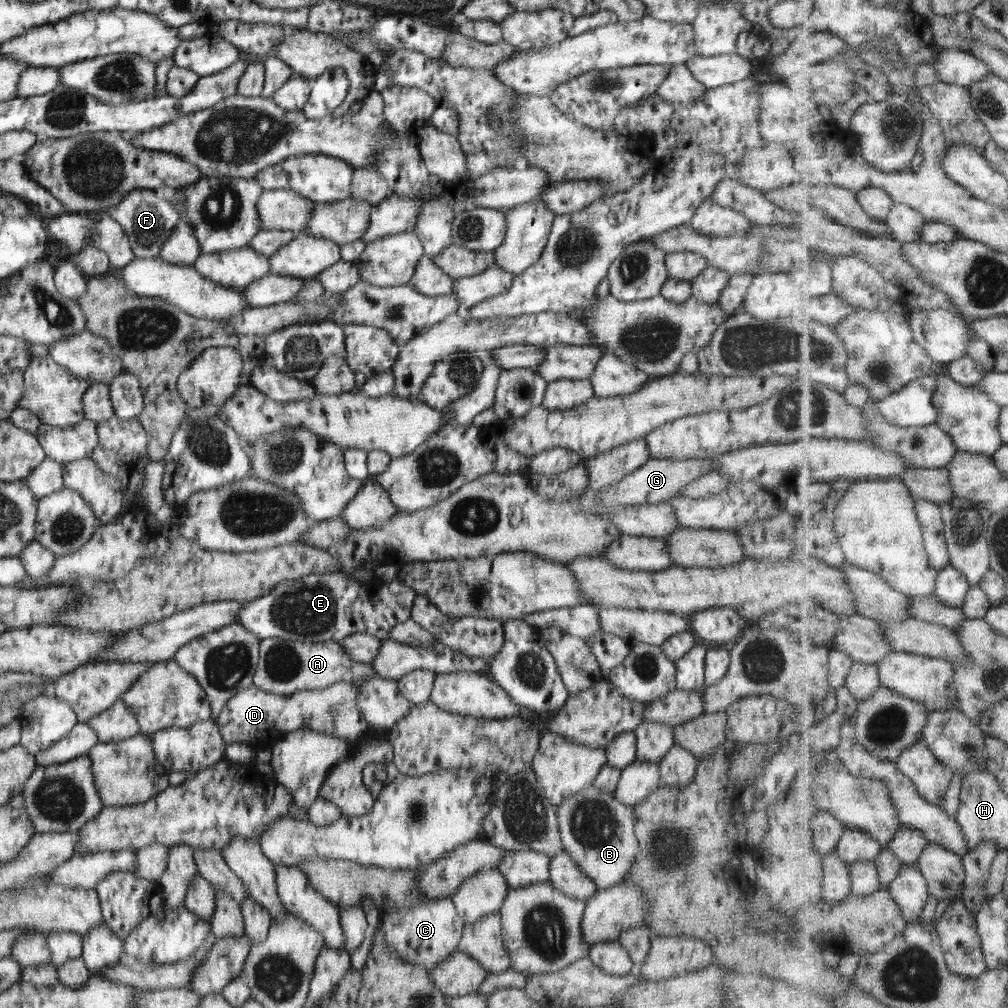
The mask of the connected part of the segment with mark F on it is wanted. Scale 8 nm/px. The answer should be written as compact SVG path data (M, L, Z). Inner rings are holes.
M135 189L128 192L117 204L108 209L107 213L128 236L129 246L136 259L157 256L157 252L161 251L161 245L170 236L178 219L178 212L169 202L159 198L154 189Z

